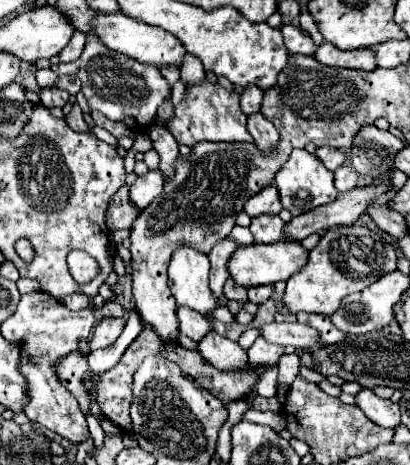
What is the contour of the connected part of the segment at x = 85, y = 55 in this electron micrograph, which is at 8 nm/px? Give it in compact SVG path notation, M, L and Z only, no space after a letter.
M88 34L86 48L76 62L56 64L52 68L56 74L76 74L82 80L82 94L92 110L102 112L110 120L126 122L138 130L144 130L152 124L158 106L172 94L172 86L162 78L158 68L140 64L138 60L132 60L120 52L112 52L94 34Z

